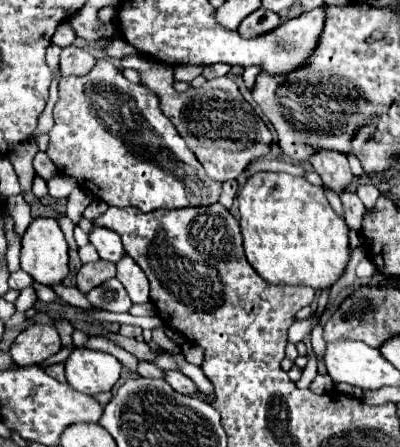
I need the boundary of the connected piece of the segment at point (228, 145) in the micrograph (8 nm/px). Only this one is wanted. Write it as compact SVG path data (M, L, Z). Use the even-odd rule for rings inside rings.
M127 56L121 60L121 68L135 68L137 72L141 72L141 84L153 88L159 94L161 100L161 108L165 112L165 116L173 122L173 126L177 128L177 132L181 134L181 138L187 142L187 146L195 152L197 160L203 164L203 168L207 170L207 174L211 178L219 178L221 182L225 180L235 180L249 162L253 162L255 158L263 158L269 154L271 144L273 144L273 136L269 132L269 128L265 126L265 122L257 116L257 112L251 108L251 104L241 96L237 84L231 78L215 78L205 82L201 88L191 88L187 92L177 92L171 84L173 84L173 68L167 66L163 68L163 64L151 64L143 58L137 56Z

